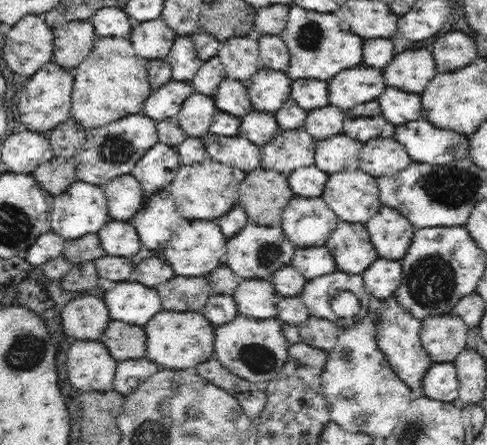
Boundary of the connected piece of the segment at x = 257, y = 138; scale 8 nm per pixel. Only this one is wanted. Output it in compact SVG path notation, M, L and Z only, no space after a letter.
M252 109L241 118L238 135L242 135L259 147L264 146L278 132L279 125L273 112Z

